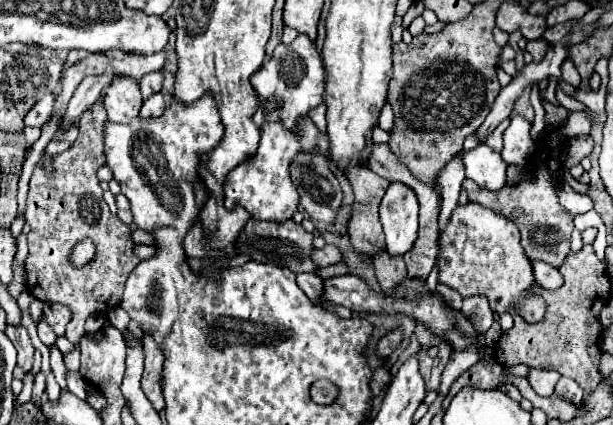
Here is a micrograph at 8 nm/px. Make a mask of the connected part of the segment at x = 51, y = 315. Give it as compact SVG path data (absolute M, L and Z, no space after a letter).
M45 304L43 312L45 312L47 324L55 330L55 334L65 336L67 322L69 322L69 316L71 316L69 308L65 308L63 304Z

